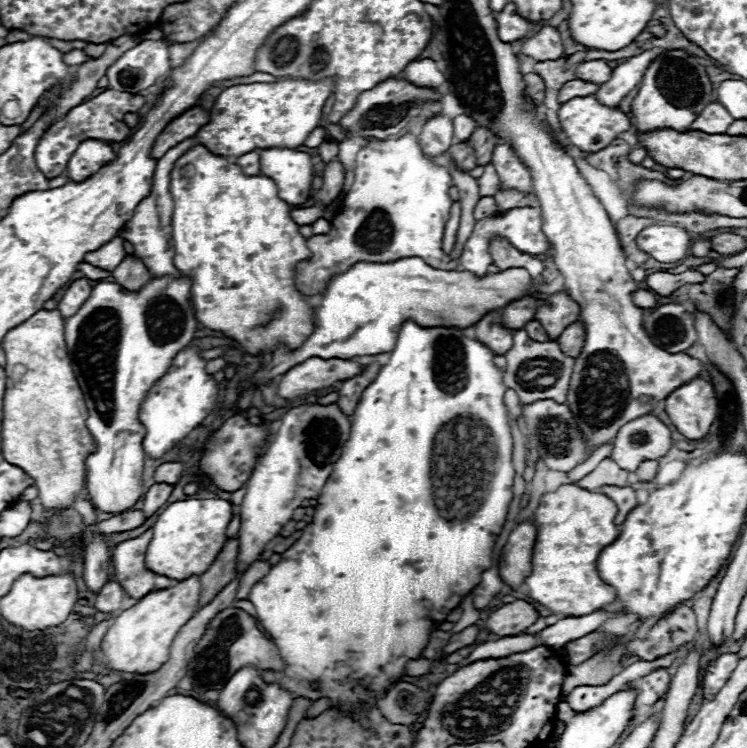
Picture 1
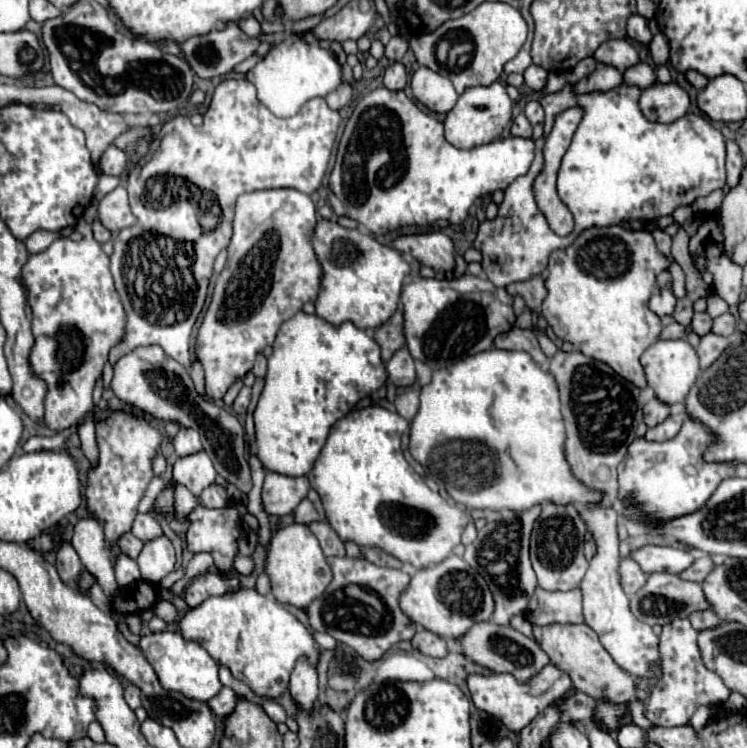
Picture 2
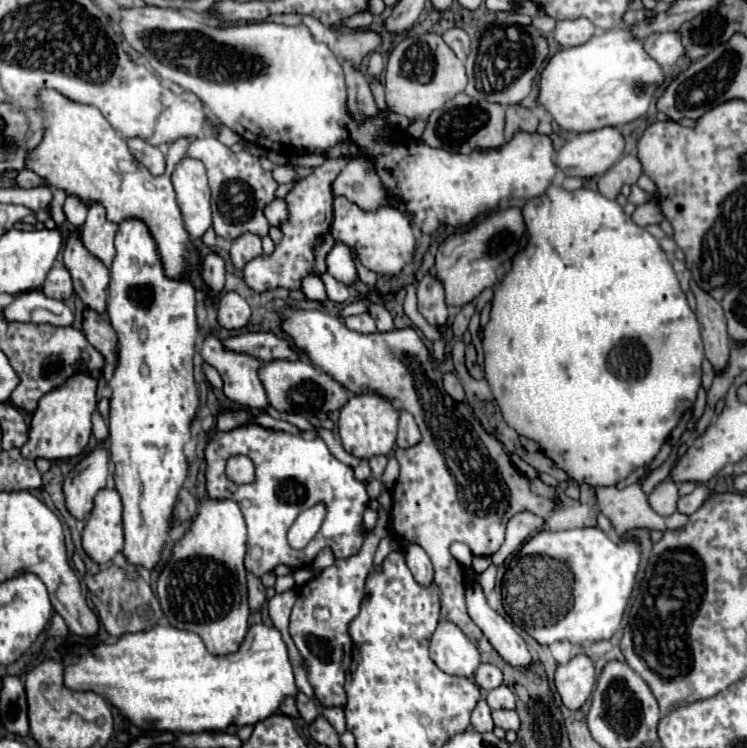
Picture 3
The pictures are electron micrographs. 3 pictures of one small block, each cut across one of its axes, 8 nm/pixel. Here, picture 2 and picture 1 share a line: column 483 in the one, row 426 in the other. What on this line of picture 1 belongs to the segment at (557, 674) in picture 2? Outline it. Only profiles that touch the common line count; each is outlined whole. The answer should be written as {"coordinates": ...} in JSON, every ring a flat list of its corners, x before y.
{"coordinates":[[694,378,682,384,664,400,664,404,672,424,690,440,706,436,718,412,714,386,706,378]]}

